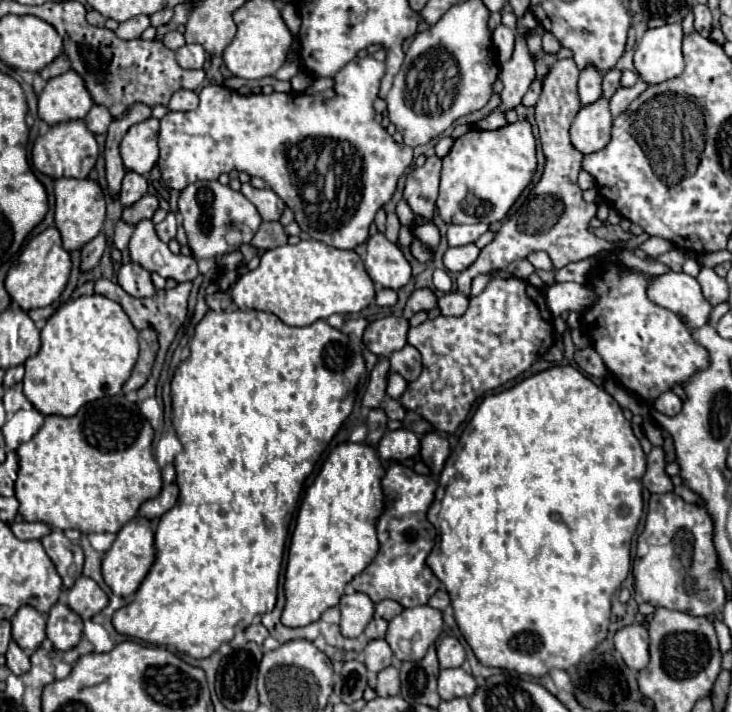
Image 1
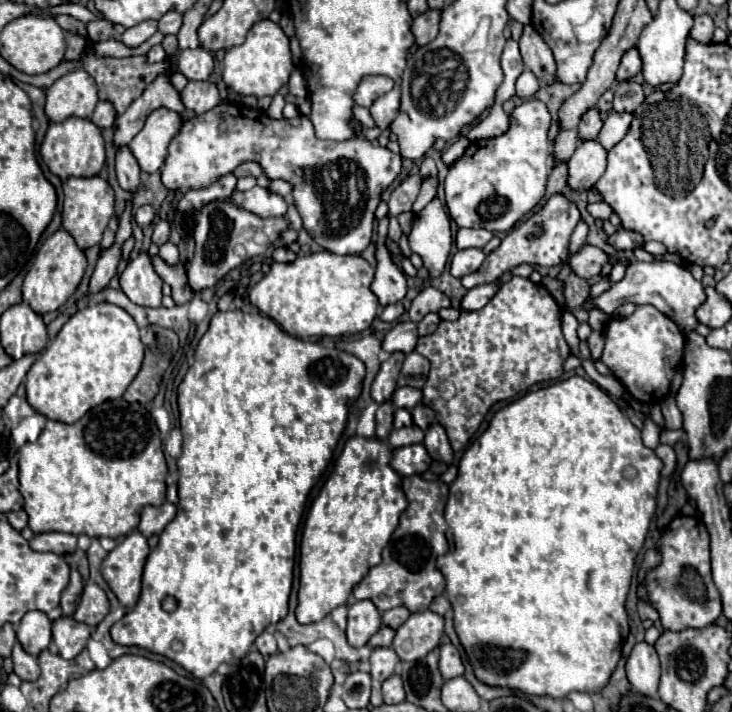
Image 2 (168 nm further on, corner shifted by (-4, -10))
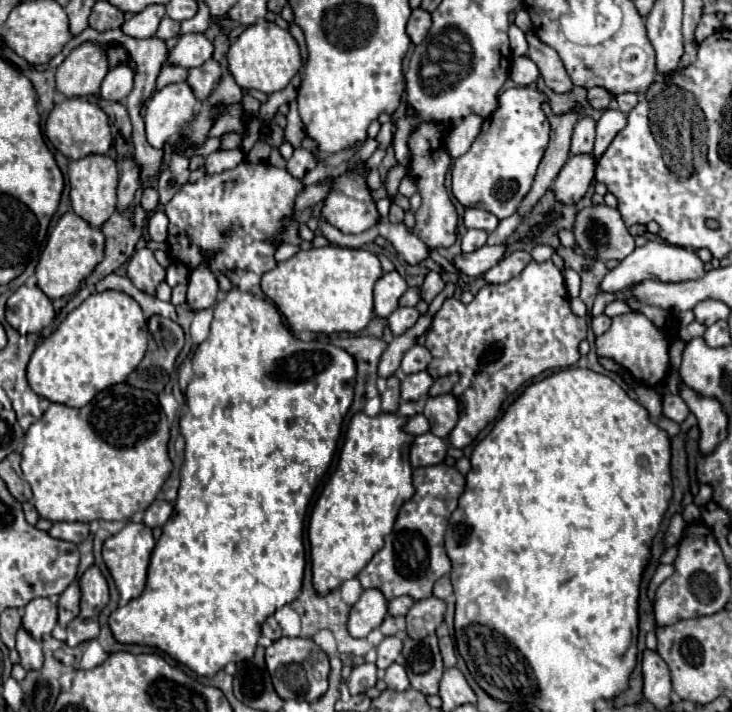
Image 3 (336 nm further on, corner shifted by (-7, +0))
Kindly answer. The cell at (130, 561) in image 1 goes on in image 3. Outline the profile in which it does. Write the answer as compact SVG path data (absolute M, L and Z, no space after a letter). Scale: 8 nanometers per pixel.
M127 523L117 535L109 537L103 543L103 561L119 589L119 595L123 601L131 601L141 595L147 583L147 567L151 561L151 553L155 547L155 539L151 535L151 529L145 523Z

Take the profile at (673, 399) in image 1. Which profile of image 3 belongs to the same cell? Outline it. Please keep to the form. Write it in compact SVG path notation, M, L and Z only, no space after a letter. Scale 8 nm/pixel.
M665 395L663 397L663 415L673 419L675 423L683 423L689 415L689 407L679 395Z

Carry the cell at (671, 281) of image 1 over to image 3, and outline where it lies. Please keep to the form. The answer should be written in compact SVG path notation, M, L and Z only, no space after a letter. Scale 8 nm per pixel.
M647 241L641 247L635 247L633 253L629 253L615 269L611 269L605 279L601 281L601 289L615 293L621 291L625 287L631 287L643 279L657 279L663 283L679 283L679 281L691 281L691 279L699 279L703 277L703 261L699 259L699 255L691 249L683 249L683 247L675 247L663 241Z

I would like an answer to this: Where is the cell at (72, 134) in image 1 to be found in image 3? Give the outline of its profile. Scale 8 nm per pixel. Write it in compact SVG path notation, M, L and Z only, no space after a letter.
M81 97L65 99L63 103L57 103L53 107L45 123L45 135L53 143L53 147L69 159L81 159L89 153L107 153L111 147L109 117L97 103Z

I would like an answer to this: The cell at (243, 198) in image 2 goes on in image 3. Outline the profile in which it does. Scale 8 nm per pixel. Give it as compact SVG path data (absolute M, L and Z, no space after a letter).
M241 161L235 169L185 183L165 205L165 215L169 217L167 253L189 269L197 269L209 259L213 273L227 267L263 275L277 267L275 251L279 243L303 243L293 209L299 191L303 191L299 179L267 161Z

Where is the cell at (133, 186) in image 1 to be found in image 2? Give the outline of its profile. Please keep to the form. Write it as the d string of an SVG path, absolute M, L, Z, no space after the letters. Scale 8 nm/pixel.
M120 147L116 153L116 175L120 187L128 193L136 193L142 185L142 171L128 147Z

